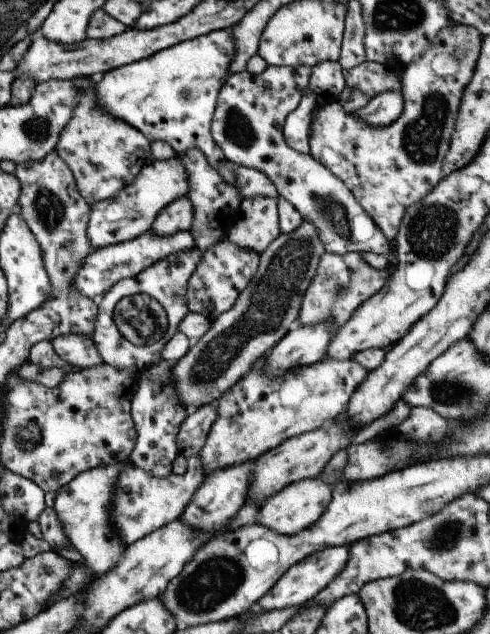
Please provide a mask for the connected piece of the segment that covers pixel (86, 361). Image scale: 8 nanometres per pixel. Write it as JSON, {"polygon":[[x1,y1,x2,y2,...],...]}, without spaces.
{"polygon":[[58,335,51,340,51,345,57,356,74,368,92,368,103,362,90,335]]}

